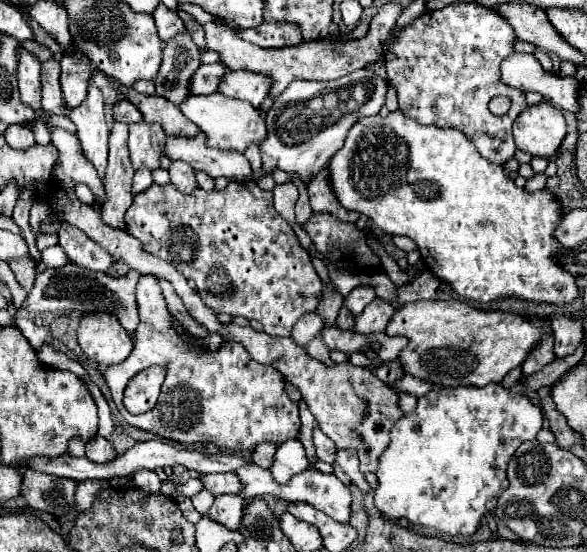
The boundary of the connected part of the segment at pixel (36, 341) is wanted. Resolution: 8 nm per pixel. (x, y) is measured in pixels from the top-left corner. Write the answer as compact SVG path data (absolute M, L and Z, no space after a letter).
M16 319L16 327L22 331L22 335L30 341L34 349L40 349L44 343L52 340L51 331L48 326L34 325L28 319Z

